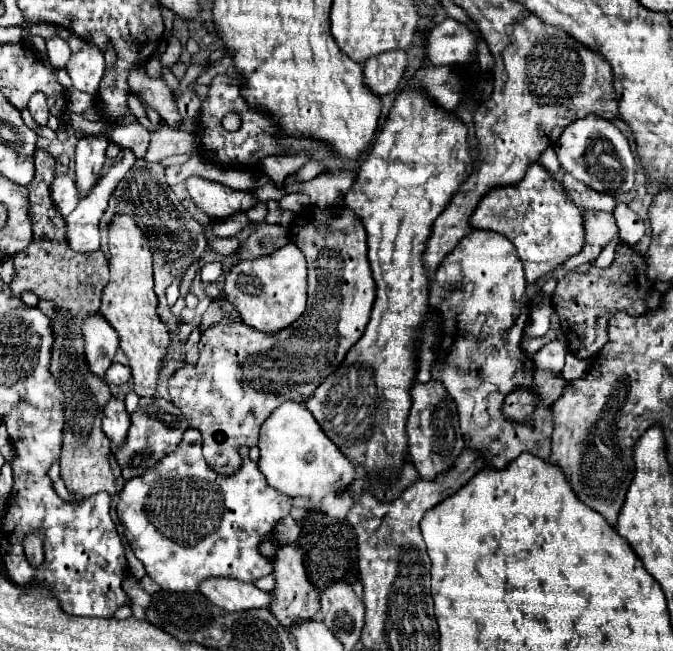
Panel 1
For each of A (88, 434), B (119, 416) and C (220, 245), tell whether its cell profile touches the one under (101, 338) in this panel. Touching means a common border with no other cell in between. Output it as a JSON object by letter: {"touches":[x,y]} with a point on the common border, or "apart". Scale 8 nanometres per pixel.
{"A":{"touches":[83,349]},"B":"apart","C":"apart"}

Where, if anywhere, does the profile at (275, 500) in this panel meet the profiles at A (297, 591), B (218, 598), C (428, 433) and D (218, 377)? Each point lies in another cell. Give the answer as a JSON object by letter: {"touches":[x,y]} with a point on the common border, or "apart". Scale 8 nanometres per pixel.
{"A":{"touches":[272,566]},"B":{"touches":[223,577]},"C":"apart","D":{"touches":[220,473]}}

